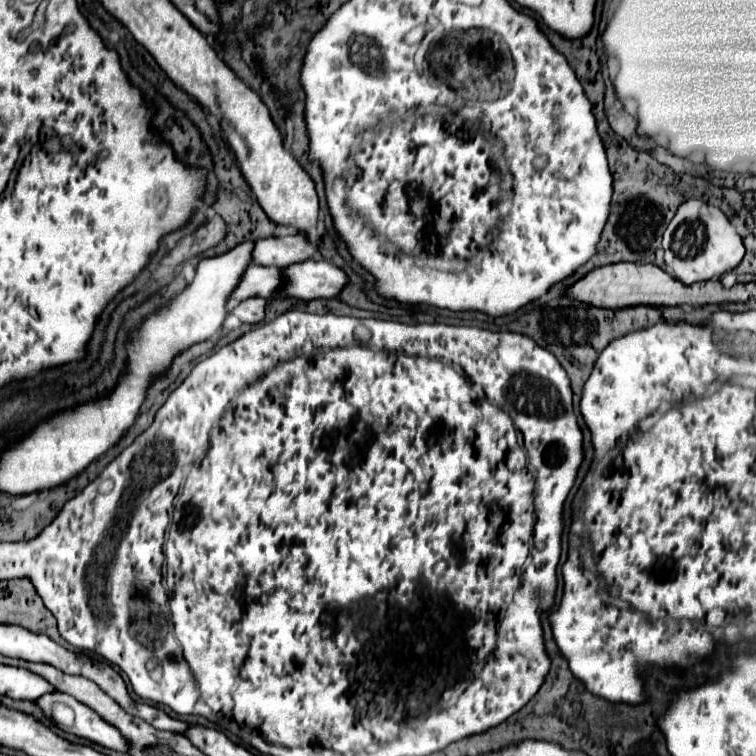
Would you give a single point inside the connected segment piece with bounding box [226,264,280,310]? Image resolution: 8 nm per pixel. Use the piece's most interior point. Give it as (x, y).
(260, 281)

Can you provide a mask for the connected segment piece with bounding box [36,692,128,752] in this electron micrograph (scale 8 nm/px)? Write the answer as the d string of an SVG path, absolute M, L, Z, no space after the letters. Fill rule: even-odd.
M50 692L46 696L40 696L36 700L36 706L42 710L44 716L50 716L50 708L52 704L66 704L72 708L74 712L74 720L70 726L64 726L64 732L86 738L94 744L100 744L104 748L110 750L118 750L118 752L126 752L128 748L128 740L108 722L104 722L94 710L90 710L86 704L78 702L76 698L62 694L62 692Z

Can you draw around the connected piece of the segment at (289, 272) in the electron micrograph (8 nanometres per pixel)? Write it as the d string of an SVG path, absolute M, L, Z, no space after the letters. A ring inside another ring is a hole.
M306 260L306 264L292 264L292 268L282 270L282 288L278 288L280 298L336 298L346 284L346 274L334 264L320 260Z

